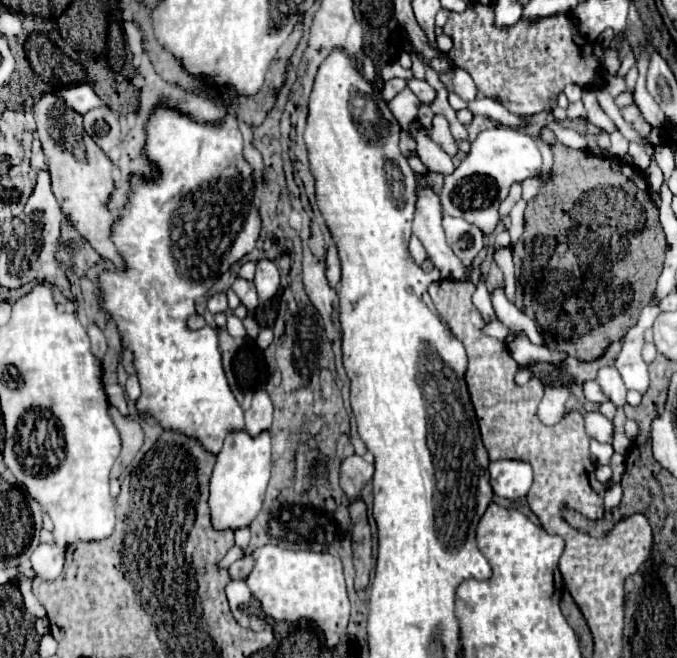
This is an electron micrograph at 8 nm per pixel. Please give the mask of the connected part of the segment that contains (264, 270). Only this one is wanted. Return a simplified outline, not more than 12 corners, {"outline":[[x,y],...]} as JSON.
{"outline":[[259,260],[255,288],[261,302],[279,290],[279,268]]}

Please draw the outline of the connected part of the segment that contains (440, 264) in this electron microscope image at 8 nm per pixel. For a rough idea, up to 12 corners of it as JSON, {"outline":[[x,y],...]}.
{"outline":[[429,186],[417,192],[413,234],[443,280],[469,282],[441,228],[441,202]]}

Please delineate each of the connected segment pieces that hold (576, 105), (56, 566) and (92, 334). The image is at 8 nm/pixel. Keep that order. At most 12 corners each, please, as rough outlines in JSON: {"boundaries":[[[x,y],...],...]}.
{"boundaries":[[[573,102],[567,108],[567,120],[587,120],[583,102]],[[41,543],[30,557],[43,579],[63,573],[65,549]],[[89,326],[91,352],[97,360],[105,354],[105,336],[97,326]]]}

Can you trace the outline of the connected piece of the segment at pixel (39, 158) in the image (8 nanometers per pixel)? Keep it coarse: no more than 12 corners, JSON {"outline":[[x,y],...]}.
{"outline":[[39,140],[33,142],[31,166],[45,170],[45,156]]}

